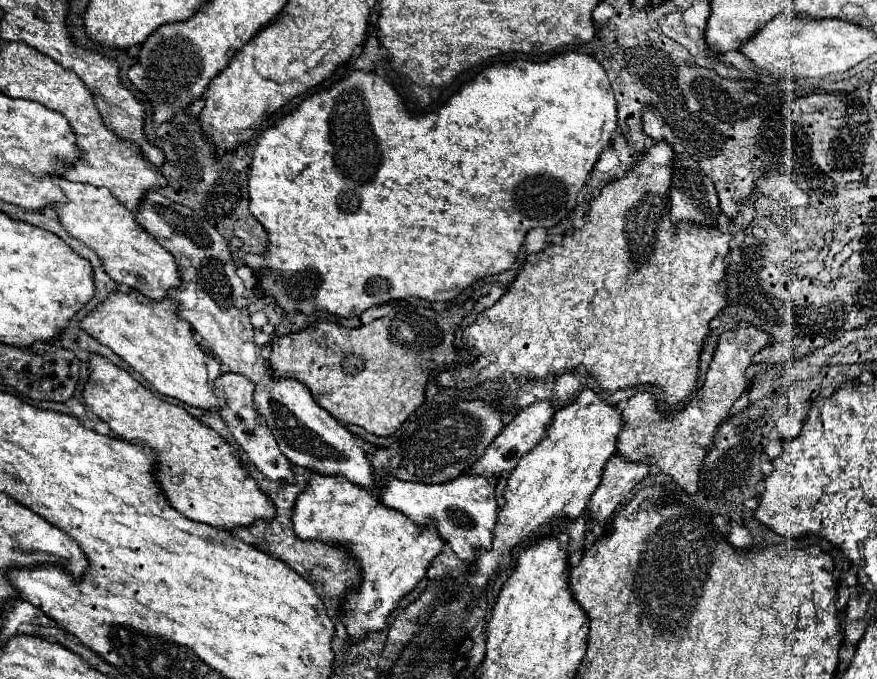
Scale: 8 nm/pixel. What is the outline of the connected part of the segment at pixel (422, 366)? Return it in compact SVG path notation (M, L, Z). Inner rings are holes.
M477 296L463 304L449 304L443 310L405 306L359 328L345 328L327 320L315 320L305 330L279 336L273 342L269 362L277 376L295 376L299 382L303 382L315 396L317 404L337 420L345 424L357 424L375 436L391 436L423 404L425 382L431 370L461 360L453 338L463 318L473 310L475 300Z

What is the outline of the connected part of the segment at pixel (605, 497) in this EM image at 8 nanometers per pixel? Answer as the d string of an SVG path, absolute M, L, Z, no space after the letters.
M621 454L611 456L611 460L607 462L607 468L605 468L605 472L603 472L601 484L597 486L597 490L593 492L591 502L589 502L589 514L591 514L591 524L589 524L589 528L591 528L593 524L603 526L605 520L607 520L607 518L613 514L613 510L617 508L617 504L619 504L649 472L651 472L651 468L649 468L649 464L645 464L645 462L631 462L631 460L623 458Z

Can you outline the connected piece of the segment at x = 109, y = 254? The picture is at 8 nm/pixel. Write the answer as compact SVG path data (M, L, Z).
M53 178L53 182L59 184L69 198L69 204L59 204L53 208L59 214L61 226L97 252L105 272L115 282L135 288L153 300L167 298L171 288L181 286L181 276L173 254L165 250L151 234L147 234L145 228L135 222L133 212L129 212L109 190L93 188L91 184L75 184L65 178Z

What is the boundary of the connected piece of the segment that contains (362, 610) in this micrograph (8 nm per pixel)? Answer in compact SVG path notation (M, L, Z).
M311 472L307 488L297 496L293 510L293 526L301 540L321 540L327 544L349 546L363 570L363 584L349 596L349 612L345 628L359 642L369 630L381 630L397 602L409 594L425 576L431 560L441 552L443 538L435 522L419 526L405 514L385 508L375 490L357 486L341 474L329 478Z

